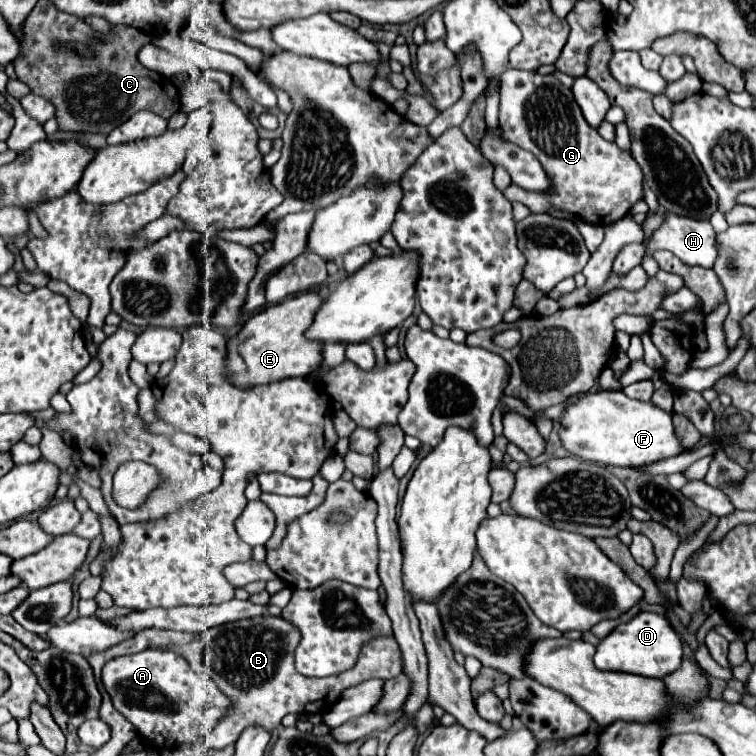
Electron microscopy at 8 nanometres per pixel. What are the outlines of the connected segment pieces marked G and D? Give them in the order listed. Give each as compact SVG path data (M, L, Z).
M507 69L501 77L501 105L499 105L501 135L507 143L531 151L553 177L553 193L505 195L511 203L521 201L531 213L545 213L549 207L565 209L591 225L611 225L625 217L633 203L643 199L643 173L633 157L621 151L615 143L605 141L585 125L579 105L569 87L553 75L539 75L535 71Z
M641 611L631 621L619 623L599 645L593 657L597 669L637 673L643 677L661 679L679 669L683 657L683 645L667 617L655 611Z

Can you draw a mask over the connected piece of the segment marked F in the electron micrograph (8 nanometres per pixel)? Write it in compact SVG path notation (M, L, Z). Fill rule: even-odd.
M597 391L577 397L561 415L561 445L575 457L615 467L639 467L683 453L671 425L671 413L629 399L623 391Z

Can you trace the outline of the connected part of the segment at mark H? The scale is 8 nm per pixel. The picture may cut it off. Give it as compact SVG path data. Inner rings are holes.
M659 209L659 213L663 213L663 223L653 231L646 255L653 256L654 251L658 249L667 250L675 253L687 265L699 265L705 269L713 269L715 259L717 259L717 235L715 235L711 223L691 219L691 217L681 217L681 215L669 213L665 209Z

